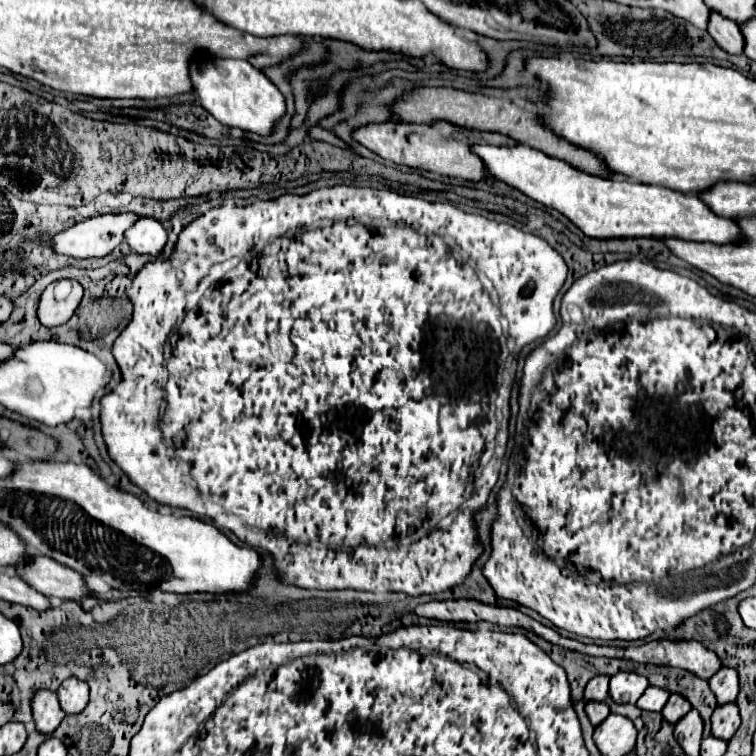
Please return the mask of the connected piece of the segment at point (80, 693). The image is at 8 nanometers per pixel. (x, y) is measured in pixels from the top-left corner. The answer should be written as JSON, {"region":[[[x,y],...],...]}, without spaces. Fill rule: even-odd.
{"region":[[[76,676],[64,680],[58,688],[58,700],[66,714],[78,714],[88,702],[88,684]]]}

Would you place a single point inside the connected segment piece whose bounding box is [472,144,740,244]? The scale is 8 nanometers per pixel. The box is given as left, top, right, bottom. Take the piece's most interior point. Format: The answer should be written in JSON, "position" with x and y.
{"position":[602,208]}

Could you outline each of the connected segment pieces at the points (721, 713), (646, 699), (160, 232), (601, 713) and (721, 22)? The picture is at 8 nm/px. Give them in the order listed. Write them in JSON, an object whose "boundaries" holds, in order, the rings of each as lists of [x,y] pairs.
{"boundaries":[[[[718,704],[712,714],[712,734],[722,740],[730,740],[740,726],[740,710],[736,704]]],[[[648,686],[644,690],[644,696],[640,696],[640,700],[636,702],[638,708],[642,710],[650,710],[650,712],[660,712],[664,708],[664,704],[668,702],[668,692],[666,688],[656,688],[656,686]]],[[[140,216],[136,220],[136,224],[132,224],[132,228],[128,228],[124,240],[128,242],[128,246],[132,250],[156,256],[166,244],[166,230],[162,228],[162,224],[156,218]]],[[[588,700],[586,702],[586,714],[588,714],[592,726],[598,726],[610,714],[610,708],[608,708],[606,702],[592,702],[592,700]]],[[[712,12],[708,32],[716,40],[716,44],[728,54],[744,54],[744,34],[740,32],[736,22]]]]}

